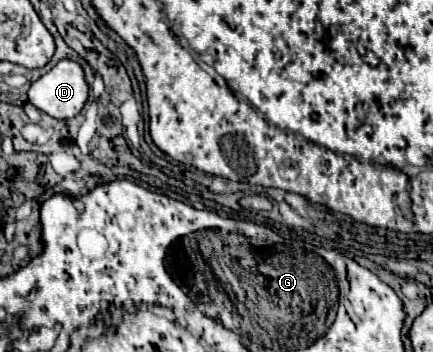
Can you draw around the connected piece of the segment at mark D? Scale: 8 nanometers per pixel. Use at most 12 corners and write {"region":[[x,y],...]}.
{"region":[[59,60],[29,88],[29,102],[59,120],[87,100],[83,68]]}

